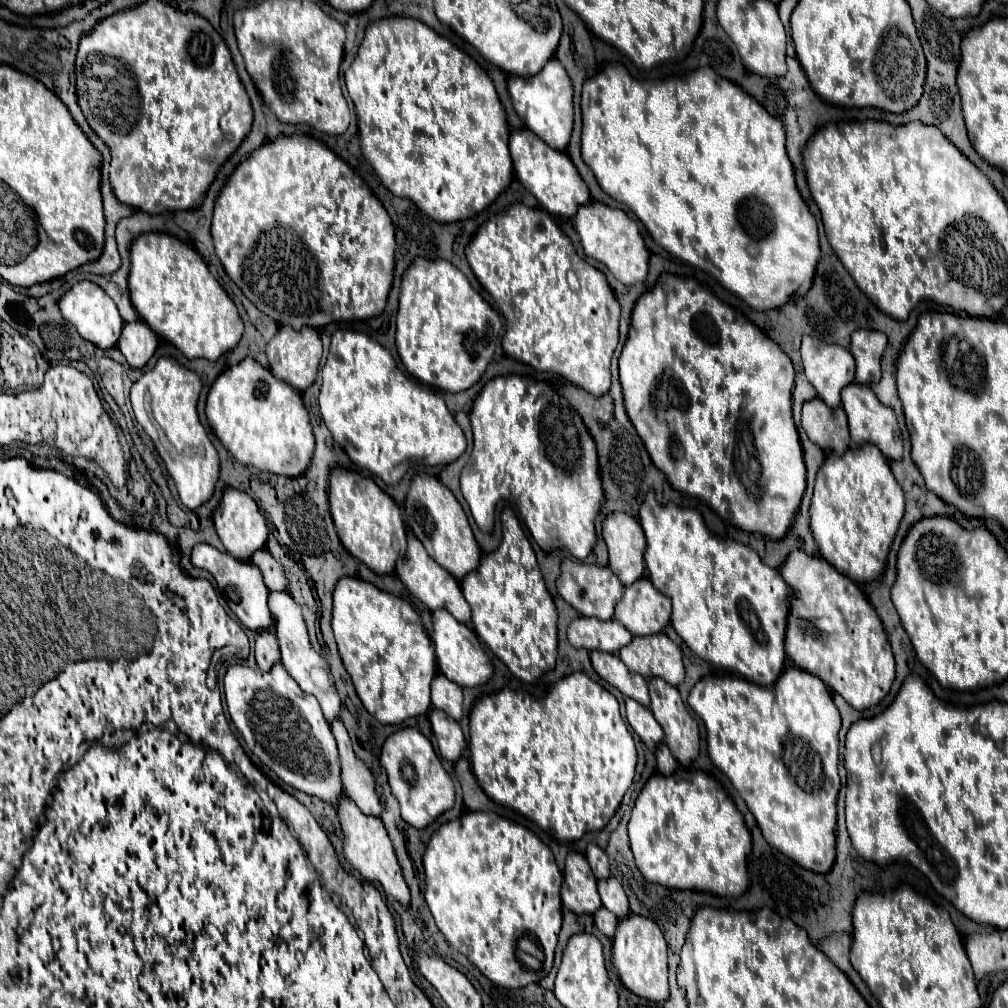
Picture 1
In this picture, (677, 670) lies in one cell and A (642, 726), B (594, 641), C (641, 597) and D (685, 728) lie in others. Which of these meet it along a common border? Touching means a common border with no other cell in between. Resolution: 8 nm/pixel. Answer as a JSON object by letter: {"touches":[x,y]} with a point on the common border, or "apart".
{"A":"apart","B":{"touches":[625,644]},"C":{"touches":[648,634]},"D":{"touches":[663,679]}}

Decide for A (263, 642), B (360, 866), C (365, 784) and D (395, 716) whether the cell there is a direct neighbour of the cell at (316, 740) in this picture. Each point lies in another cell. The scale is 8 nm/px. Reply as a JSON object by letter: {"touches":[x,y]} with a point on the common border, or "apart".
{"A":{"touches":[270,667]},"B":{"touches":[337,800]},"C":{"touches":[338,757]},"D":"apart"}

